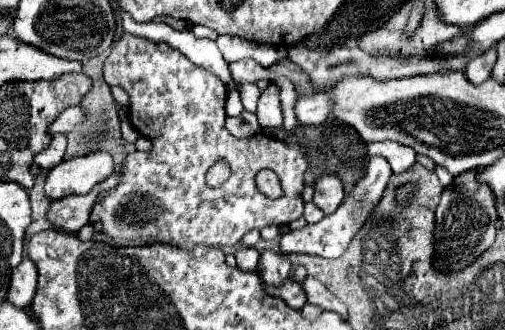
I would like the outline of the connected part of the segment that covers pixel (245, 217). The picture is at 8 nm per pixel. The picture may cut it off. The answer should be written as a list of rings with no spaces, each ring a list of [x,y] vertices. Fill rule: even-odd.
[[[123,34],[113,46],[103,64],[103,78],[107,84],[119,84],[129,94],[129,120],[133,128],[151,140],[149,152],[131,152],[123,160],[121,180],[113,190],[101,192],[99,200],[93,206],[91,224],[101,224],[101,234],[107,238],[151,238],[159,244],[167,244],[173,248],[193,250],[203,244],[209,248],[235,246],[245,232],[261,230],[265,226],[285,226],[303,214],[303,188],[305,188],[305,172],[313,168],[313,164],[321,162],[321,154],[315,158],[307,158],[301,144],[287,144],[267,134],[251,136],[249,140],[233,138],[225,128],[225,98],[227,86],[219,76],[195,66],[181,52],[173,50],[167,44],[155,44],[145,38],[137,38],[131,34]],[[225,158],[231,164],[231,178],[219,186],[209,188],[205,184],[207,170],[219,160]],[[263,168],[273,170],[283,188],[283,196],[277,200],[265,198],[255,186],[255,174]]]

